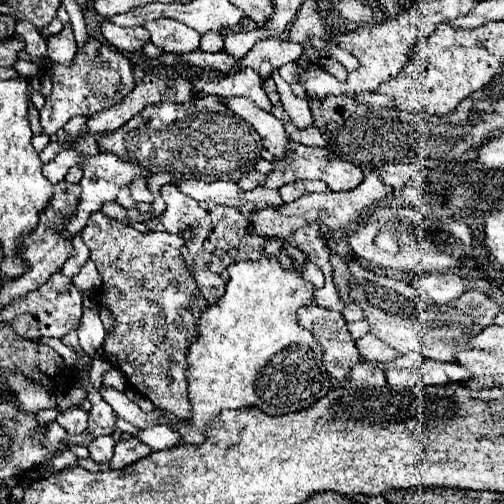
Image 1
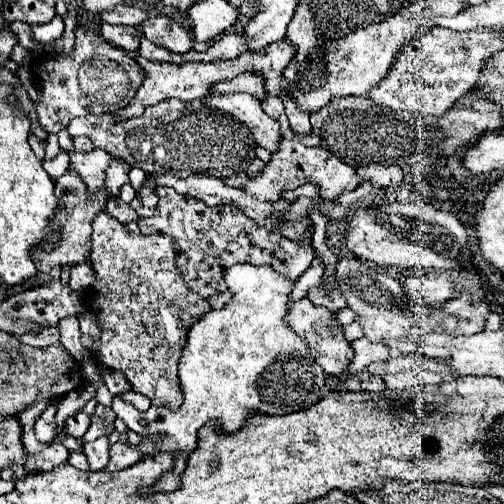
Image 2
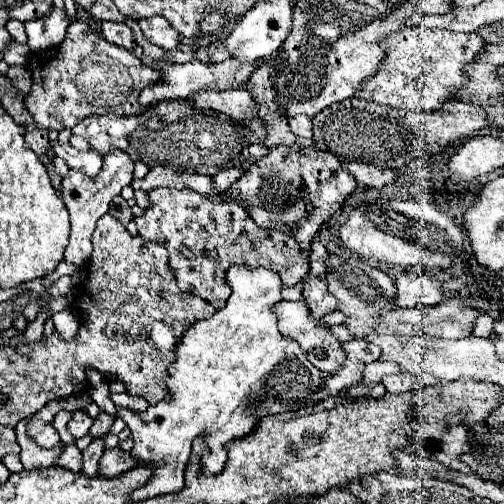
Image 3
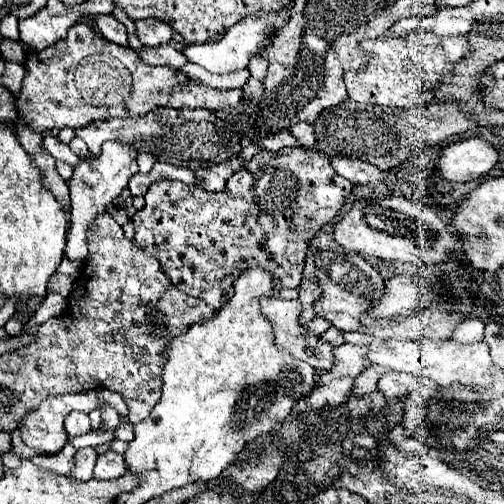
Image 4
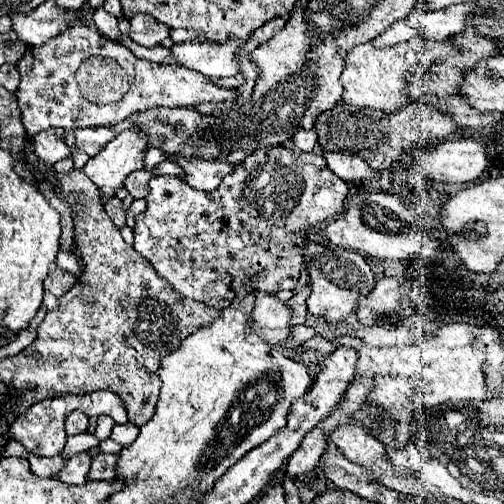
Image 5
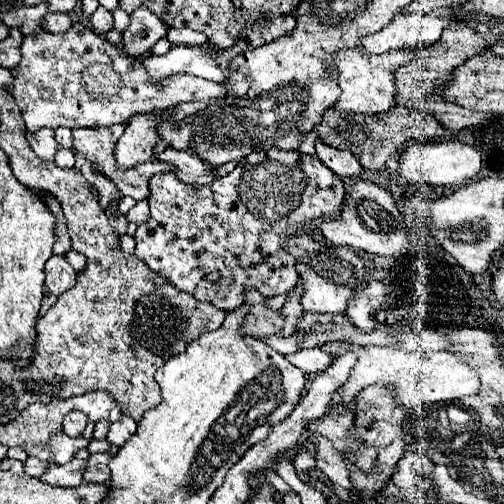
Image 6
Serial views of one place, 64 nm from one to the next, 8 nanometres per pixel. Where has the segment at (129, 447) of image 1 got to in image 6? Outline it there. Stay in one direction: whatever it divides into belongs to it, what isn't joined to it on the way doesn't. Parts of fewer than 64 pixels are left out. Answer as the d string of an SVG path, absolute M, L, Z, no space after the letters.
M90 454L88 458L88 468L84 468L84 482L90 484L104 484L108 482L108 454Z

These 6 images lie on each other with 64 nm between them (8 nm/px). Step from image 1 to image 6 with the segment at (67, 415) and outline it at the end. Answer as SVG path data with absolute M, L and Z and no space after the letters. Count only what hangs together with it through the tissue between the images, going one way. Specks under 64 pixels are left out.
M72 410L68 416L64 416L64 422L62 422L62 430L68 434L68 436L80 436L80 432L84 430L88 418L84 416L84 412L80 410Z

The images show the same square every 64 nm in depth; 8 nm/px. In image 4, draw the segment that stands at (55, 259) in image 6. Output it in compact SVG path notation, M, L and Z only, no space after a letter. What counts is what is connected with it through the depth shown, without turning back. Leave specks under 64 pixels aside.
M55 272L47 282L47 291L60 294L67 298L74 289L74 279L68 275Z

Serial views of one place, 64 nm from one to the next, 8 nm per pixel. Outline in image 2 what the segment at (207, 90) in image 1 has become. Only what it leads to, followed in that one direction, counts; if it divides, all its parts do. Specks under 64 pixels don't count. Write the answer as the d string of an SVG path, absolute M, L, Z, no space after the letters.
M246 72L246 74L240 74L236 76L234 80L230 82L220 82L216 84L210 92L218 92L218 94L228 94L228 92L248 92L256 98L264 98L264 84L262 80L252 74L252 72Z

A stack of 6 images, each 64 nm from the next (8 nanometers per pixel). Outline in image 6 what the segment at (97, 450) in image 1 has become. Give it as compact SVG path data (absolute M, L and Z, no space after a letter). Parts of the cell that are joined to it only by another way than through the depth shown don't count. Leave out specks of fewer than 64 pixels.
M70 460L68 464L62 466L50 466L38 480L50 484L50 486L60 486L60 488L76 488L82 484L82 472L86 468L86 460Z

